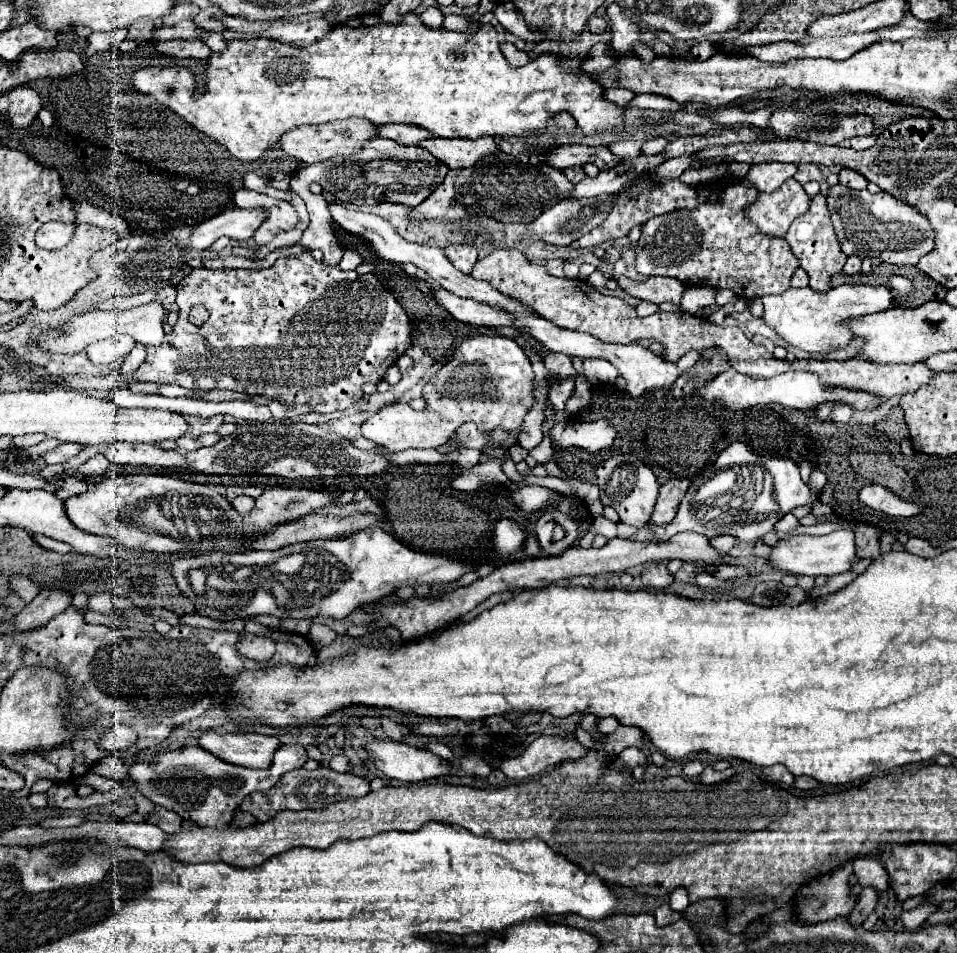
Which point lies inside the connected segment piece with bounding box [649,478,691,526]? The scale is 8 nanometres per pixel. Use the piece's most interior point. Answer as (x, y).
(670, 494)

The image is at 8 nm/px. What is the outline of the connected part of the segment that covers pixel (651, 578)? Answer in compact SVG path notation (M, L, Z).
M649 564L641 572L641 582L645 588L667 588L673 582L673 576L669 574L667 566L663 564Z

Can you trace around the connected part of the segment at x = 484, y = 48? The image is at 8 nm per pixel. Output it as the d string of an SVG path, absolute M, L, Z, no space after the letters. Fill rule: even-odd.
M371 14L371 18L365 16L357 16L341 26L335 26L323 40L307 46L307 48L297 48L297 46L289 46L271 38L233 38L227 40L227 46L221 52L211 52L211 56L205 60L205 92L199 98L199 128L201 132L205 132L207 136L211 136L213 140L217 140L219 144L223 144L235 158L239 160L257 160L269 146L273 146L281 134L289 132L295 126L301 124L323 124L323 122L333 122L333 120L343 120L343 118L363 118L369 120L371 124L391 124L391 122L403 122L403 124L411 124L411 126L419 126L429 130L433 136L437 138L457 138L457 136L465 136L465 138L477 138L481 134L487 136L521 136L521 132L533 132L533 130L545 130L547 122L551 116L559 114L559 112L569 112L579 128L583 130L583 134L595 134L595 132L623 132L623 112L617 104L603 100L603 88L599 86L599 82L593 80L593 76L585 74L583 70L571 72L569 64L565 64L569 60L561 60L553 54L543 54L535 60L531 60L529 64L515 68L511 66L505 56L499 50L497 44L497 30L491 24L483 24L475 34L471 36L463 36L459 32L451 32L451 30L433 30L427 28L421 18L417 14L409 14L405 16L403 24L385 24L379 16Z

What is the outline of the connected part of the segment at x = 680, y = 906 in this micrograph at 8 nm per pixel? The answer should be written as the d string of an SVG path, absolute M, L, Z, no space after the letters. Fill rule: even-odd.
M675 888L675 890L671 892L671 898L669 898L669 906L671 906L673 910L679 910L679 912L683 912L683 910L689 906L689 898L687 898L687 892L685 892L683 888Z

